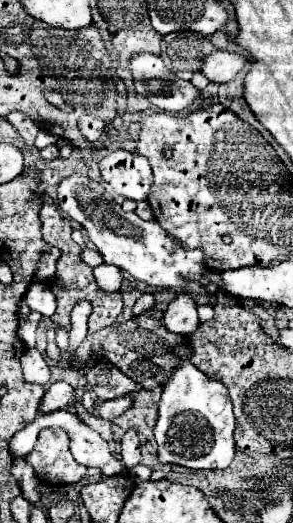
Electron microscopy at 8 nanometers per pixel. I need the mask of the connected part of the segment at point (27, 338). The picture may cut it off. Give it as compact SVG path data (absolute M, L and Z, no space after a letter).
M32 311L28 323L20 323L20 327L18 327L18 337L26 347L36 347L36 323L40 321L40 317L42 315Z

